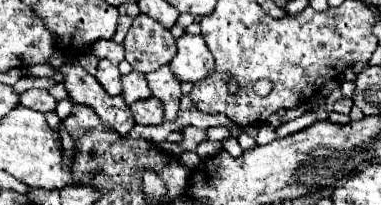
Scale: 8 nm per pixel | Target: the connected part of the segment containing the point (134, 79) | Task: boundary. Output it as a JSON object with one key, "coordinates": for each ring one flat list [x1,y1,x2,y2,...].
{"coordinates":[[130,71,128,75,122,75,122,97,124,97,126,105,136,103,138,99,150,97,150,89,148,89,142,73]]}

